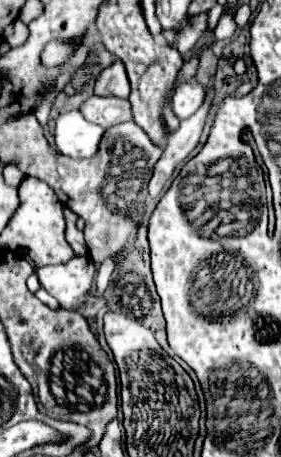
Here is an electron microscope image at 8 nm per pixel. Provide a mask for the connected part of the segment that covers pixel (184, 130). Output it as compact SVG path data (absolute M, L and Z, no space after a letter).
M213 90L207 92L207 98L205 98L203 106L191 118L181 120L181 126L179 126L177 132L171 132L167 136L167 142L165 142L165 148L163 148L163 156L155 164L155 172L153 172L153 178L149 182L149 196L151 198L161 194L163 184L171 178L175 166L179 162L187 160L189 154L193 152L193 148L197 146L201 130L203 130L203 124L205 124L205 116L207 116L207 110L209 110L209 104L211 104L211 98L213 98Z

